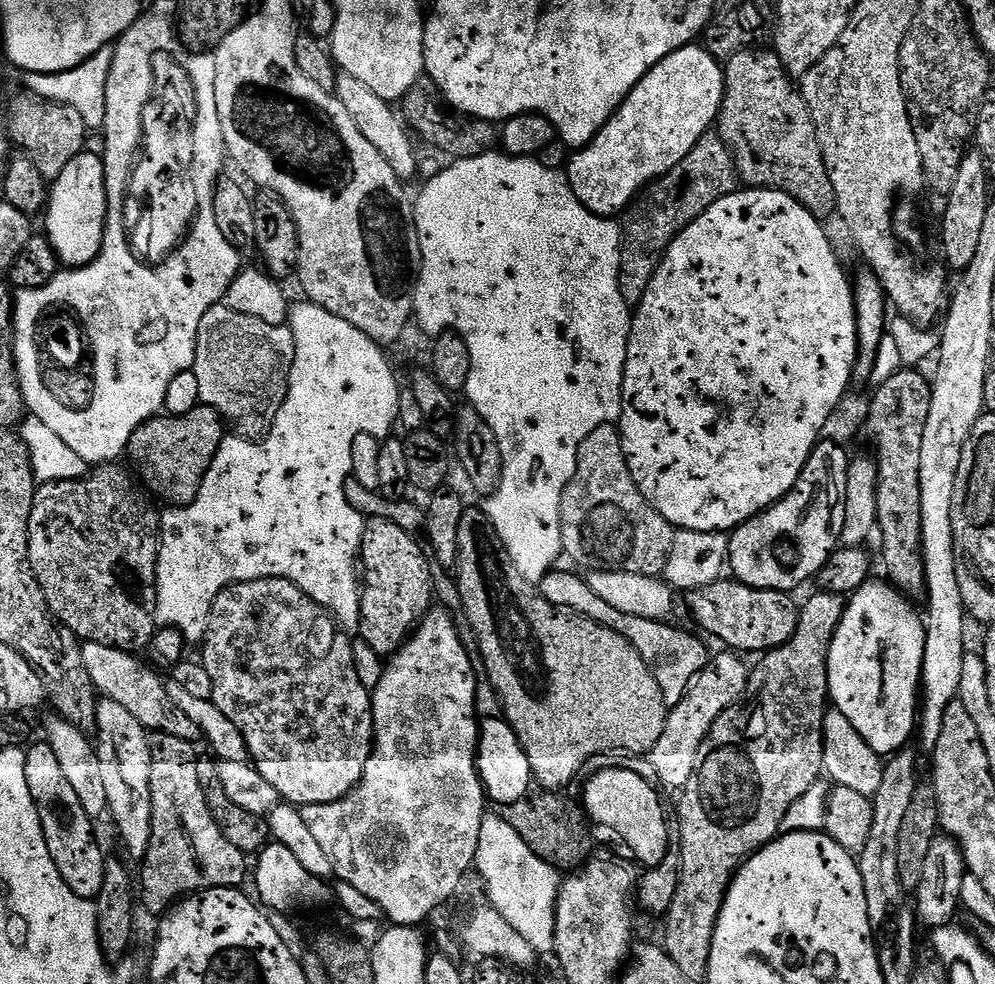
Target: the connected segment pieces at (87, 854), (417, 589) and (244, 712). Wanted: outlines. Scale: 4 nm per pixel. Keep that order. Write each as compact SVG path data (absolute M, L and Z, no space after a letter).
M47 742L34 744L24 754L26 786L30 786L30 794L36 803L50 858L54 858L58 874L62 874L66 886L70 886L70 890L74 890L78 898L95 901L102 890L106 853L100 849L100 844L92 833L93 817L88 816L86 810L82 810L82 802L78 802L78 794L74 794L74 789L70 787L70 781L62 771L52 747Z
M383 518L369 519L364 525L359 555L362 561L362 591L358 636L381 658L395 656L404 641L412 635L416 625L433 607L433 565L422 544L420 549L418 540L415 535L402 530L401 526Z
M258 578L250 582L238 580L229 588L223 588L218 594L218 598L214 598L202 647L204 647L202 663L206 674L210 674L211 700L218 706L218 710L222 710L222 714L226 714L226 718L230 718L230 722L234 722L234 726L238 726L248 747L251 763L256 765L262 778L266 778L266 782L270 782L270 786L274 786L274 790L278 790L281 801L297 806L329 804L342 799L346 794L350 794L350 790L354 790L360 785L360 779L366 770L366 762L370 758L374 743L372 698L370 689L362 686L362 682L358 678L358 670L354 670L354 654L349 633L341 629L332 613L327 612L321 604L314 602L303 590L294 586L294 582L290 582L286 578Z

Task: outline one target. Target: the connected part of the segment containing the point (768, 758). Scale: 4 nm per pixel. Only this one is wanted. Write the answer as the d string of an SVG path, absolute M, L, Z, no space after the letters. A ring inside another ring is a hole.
M819 590L813 592L813 596L808 601L803 601L799 605L797 628L794 630L793 636L784 645L764 652L757 659L760 661L756 665L754 663L751 665L748 673L748 685L742 694L742 698L734 706L730 706L724 711L714 722L710 734L704 739L702 746L698 750L698 758L694 762L694 774L690 774L690 782L686 782L686 786L679 793L680 859L678 859L678 865L680 867L680 881L677 884L677 893L674 894L673 901L670 902L666 913L668 921L664 924L662 947L664 951L670 954L670 958L674 958L674 962L681 966L689 966L688 964L706 966L710 962L714 930L724 905L724 895L727 894L728 888L732 884L732 879L736 876L736 872L758 849L765 848L770 841L781 835L780 827L782 826L782 818L786 818L786 810L790 810L790 806L794 806L794 802L798 802L798 798L802 798L802 794L806 794L806 790L810 790L810 786L818 783L824 772L824 713L826 705L830 700L828 694L828 655L830 654L830 646L834 642L834 634L842 622L846 600L845 597L833 592L822 592Z

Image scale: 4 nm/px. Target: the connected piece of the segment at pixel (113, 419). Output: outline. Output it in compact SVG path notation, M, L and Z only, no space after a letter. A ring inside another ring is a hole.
M210 108L210 116L193 117L198 122L198 128L204 128L204 134L212 134L208 140L204 136L204 163L194 162L194 174L200 178L200 182L196 185L196 192L199 198L199 212L196 213L196 221L192 224L192 230L189 238L186 240L186 246L180 251L180 256L176 257L169 263L165 263L158 267L148 267L140 264L139 260L135 260L133 255L126 254L124 247L125 236L121 235L122 218L118 216L118 210L112 206L108 210L108 222L104 226L104 241L102 242L102 250L96 255L94 260L89 264L85 264L78 268L71 270L61 270L56 273L56 277L45 286L45 288L24 288L19 289L14 296L13 303L13 348L15 350L16 373L19 378L20 392L23 395L24 407L27 411L32 412L36 406L36 400L40 402L48 402L49 394L45 389L44 383L41 383L39 377L39 362L44 355L43 348L40 348L40 340L48 340L48 344L56 344L56 336L52 336L52 320L56 320L56 316L52 316L52 312L56 312L56 308L60 308L60 312L68 312L68 308L64 308L62 298L72 298L74 304L72 305L72 316L64 316L64 320L60 320L60 324L64 324L64 328L68 328L68 324L72 324L72 336L76 336L76 332L80 332L80 336L88 336L88 340L93 340L95 349L94 354L91 352L83 352L84 360L82 364L85 367L91 367L94 378L96 379L96 404L92 404L92 412L84 412L84 415L64 414L57 410L49 410L50 412L38 418L36 416L27 415L19 424L18 431L22 438L24 445L27 447L28 453L31 456L32 472L35 474L36 480L40 484L48 484L50 481L66 481L83 479L89 471L89 464L85 460L96 460L92 462L116 462L125 455L128 451L128 443L134 434L134 430L138 430L138 426L142 426L154 416L161 415L164 406L164 391L166 386L174 380L174 378L182 373L187 372L195 365L196 362L196 339L198 338L198 326L202 322L202 318L206 314L206 310L210 310L215 304L221 303L228 295L228 288L234 282L234 278L242 271L242 253L234 246L230 246L230 242L226 242L226 238L222 234L222 230L218 230L218 222L214 215L214 196L215 196L215 183L219 179L222 161L216 157L216 146L218 146L218 136L222 134L221 123L218 114L214 114L214 110ZM56 301L56 308L48 308L48 304Z

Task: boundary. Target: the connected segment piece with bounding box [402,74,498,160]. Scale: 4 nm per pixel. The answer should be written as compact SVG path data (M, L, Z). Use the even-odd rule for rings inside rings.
M426 74L418 82L414 82L412 89L404 95L402 120L417 137L420 135L430 147L437 148L438 151L445 152L448 158L457 160L483 156L485 152L493 151L497 147L498 128L493 121L469 118L447 107L439 108L436 100L438 101L438 89Z

